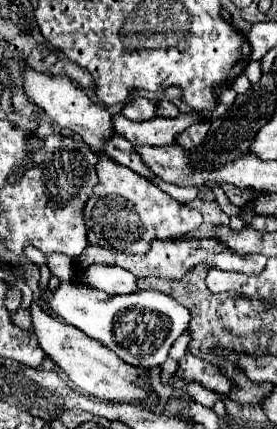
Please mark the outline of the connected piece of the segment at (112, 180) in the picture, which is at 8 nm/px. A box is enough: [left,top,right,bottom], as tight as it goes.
[83,158,203,254]

